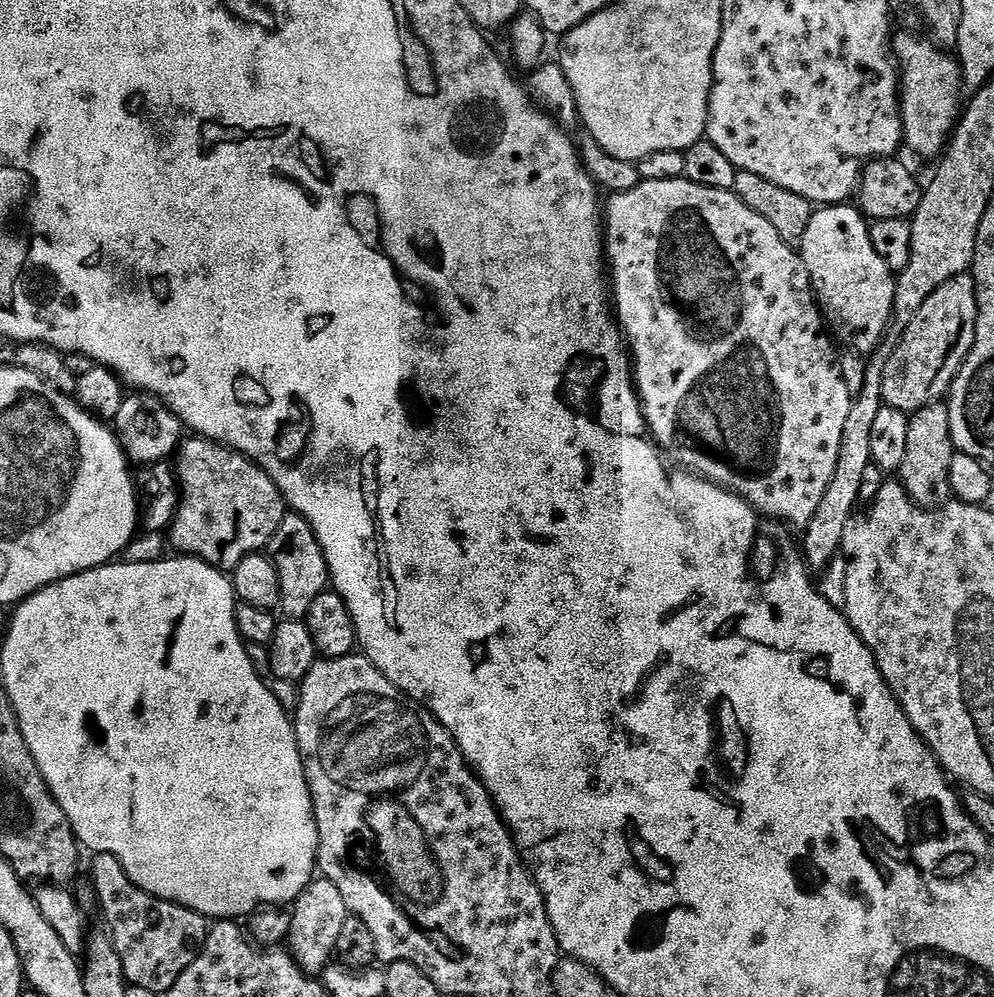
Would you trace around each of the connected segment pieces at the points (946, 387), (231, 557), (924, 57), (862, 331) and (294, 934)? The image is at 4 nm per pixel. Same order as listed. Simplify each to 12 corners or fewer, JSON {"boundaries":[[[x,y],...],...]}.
{"boundaries":[[[976,284],[922,302],[882,378],[911,414],[947,397],[974,346]],[[198,435],[174,467],[177,553],[231,572],[267,549],[284,495]],[[897,31],[903,143],[948,147],[962,111],[960,65]],[[857,207],[800,243],[821,315],[859,355],[892,321],[895,273]],[[314,878],[291,905],[287,951],[307,976],[333,963],[350,915]]]}

